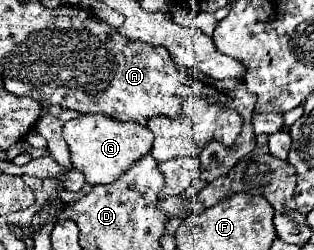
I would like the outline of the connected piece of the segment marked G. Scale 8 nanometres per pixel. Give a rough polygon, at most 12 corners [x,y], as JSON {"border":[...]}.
{"border":[[79,115],[63,125],[73,169],[115,181],[151,151],[143,123]]}

